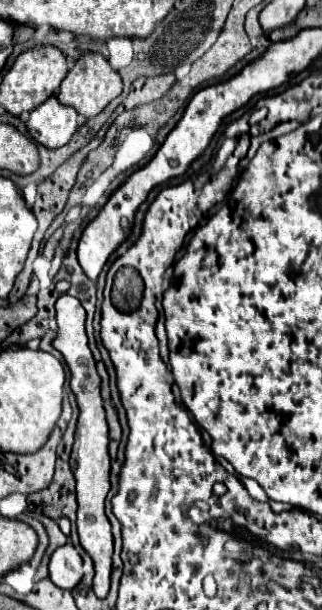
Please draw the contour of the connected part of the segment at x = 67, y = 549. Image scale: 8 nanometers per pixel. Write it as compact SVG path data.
M65 543L59 547L49 561L49 579L61 587L61 589L75 589L79 583L83 583L83 559L77 553L77 549L71 543Z

